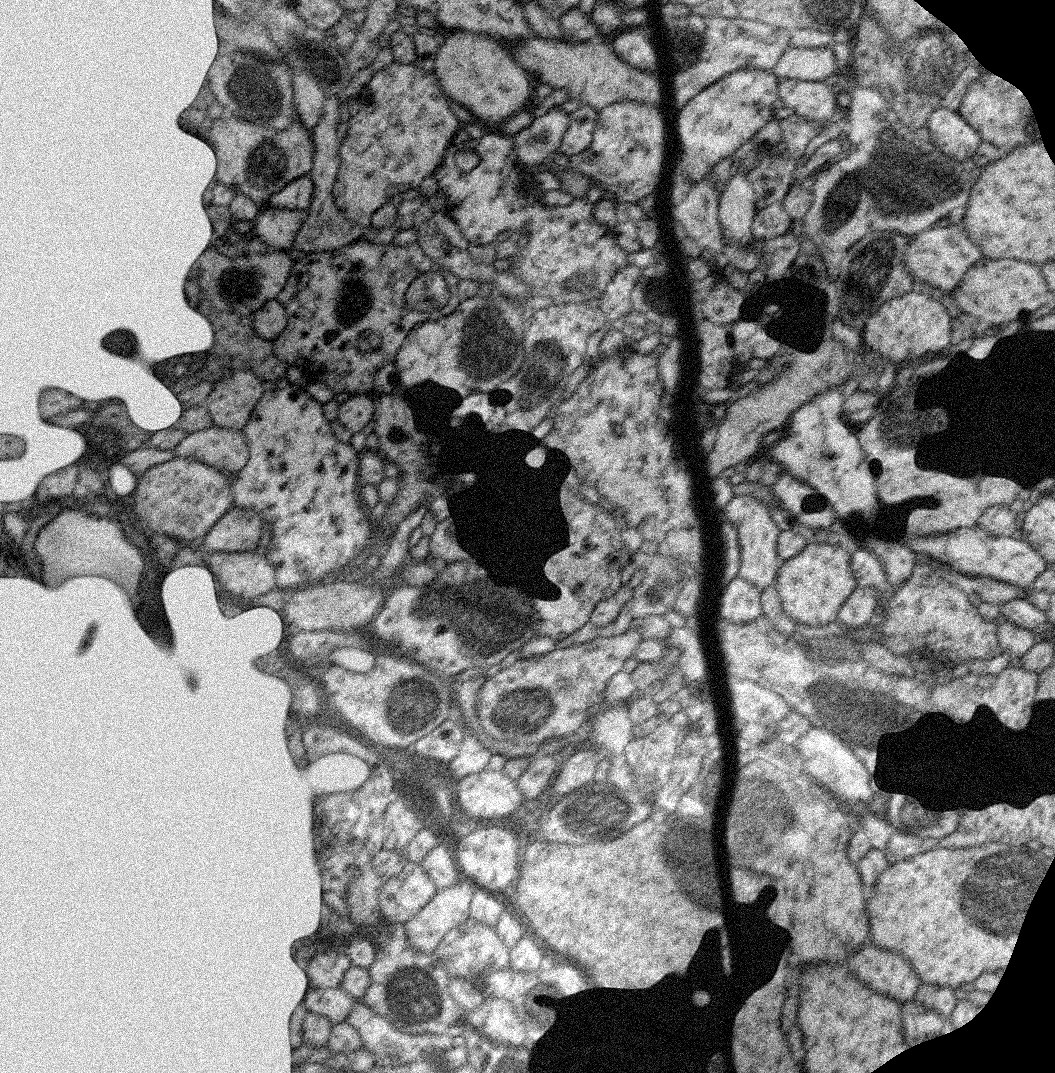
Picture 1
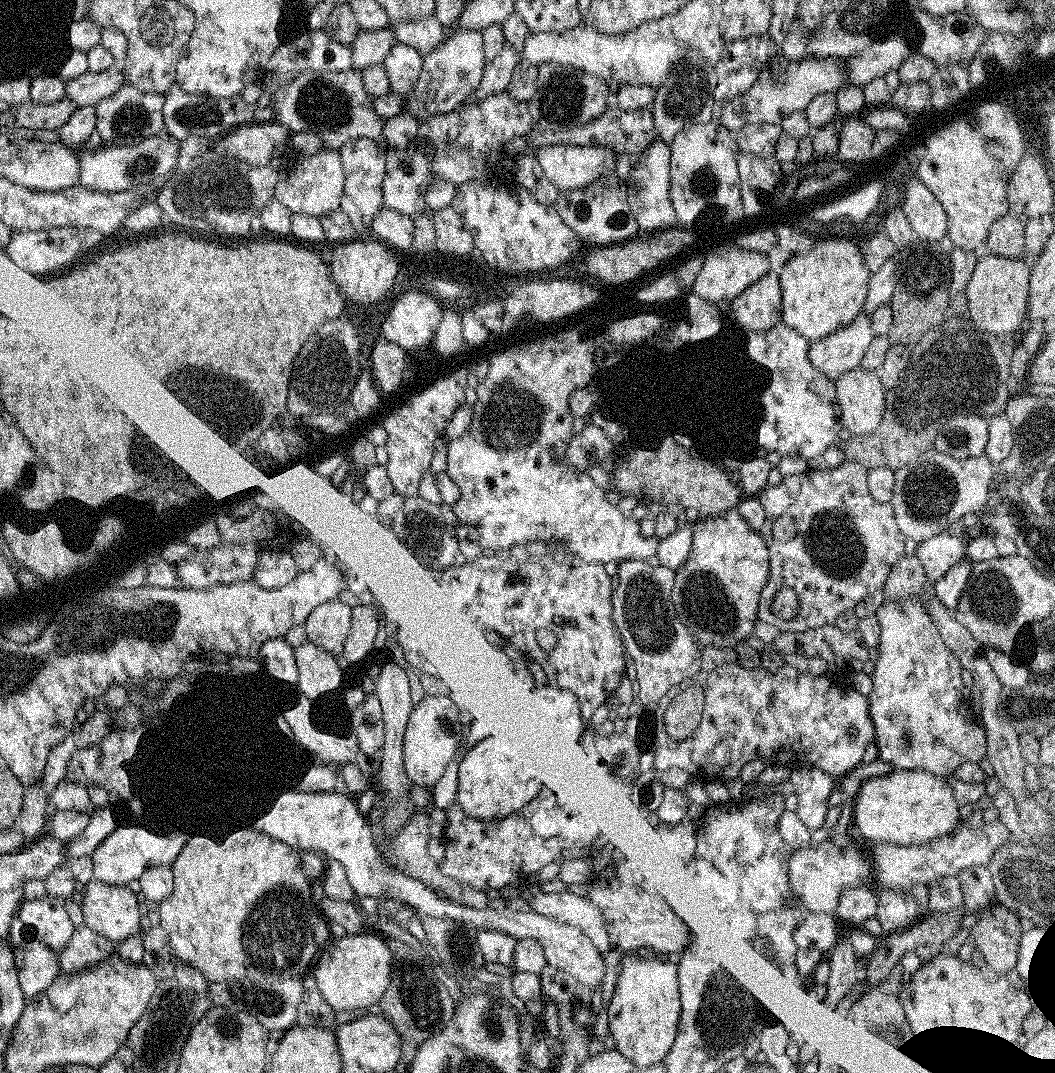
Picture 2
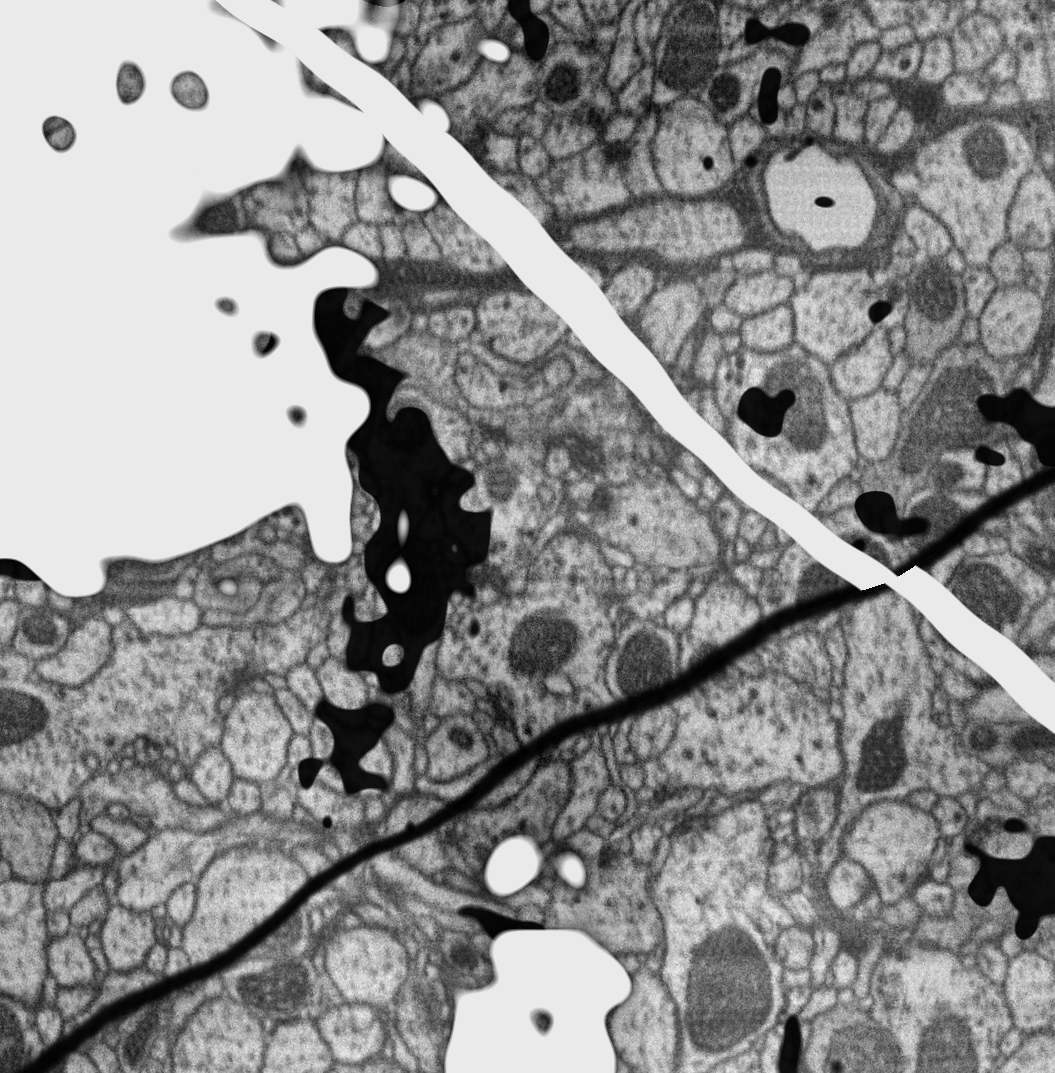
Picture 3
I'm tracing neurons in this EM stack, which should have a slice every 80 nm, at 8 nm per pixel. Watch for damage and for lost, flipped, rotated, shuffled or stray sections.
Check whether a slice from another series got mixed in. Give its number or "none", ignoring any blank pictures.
none

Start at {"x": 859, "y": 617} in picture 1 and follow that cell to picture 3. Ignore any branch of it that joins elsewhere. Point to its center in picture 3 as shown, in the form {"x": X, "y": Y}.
{"x": 212, "y": 774}

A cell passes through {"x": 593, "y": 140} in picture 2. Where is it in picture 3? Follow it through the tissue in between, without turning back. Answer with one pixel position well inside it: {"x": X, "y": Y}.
{"x": 635, "y": 97}

